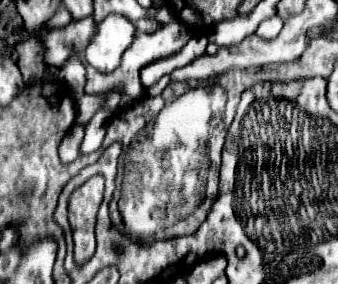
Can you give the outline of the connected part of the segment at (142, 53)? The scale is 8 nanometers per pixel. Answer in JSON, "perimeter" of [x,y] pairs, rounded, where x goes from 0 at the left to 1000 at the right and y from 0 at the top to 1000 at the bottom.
{"perimeter":[[[515,74],[503,88],[485,88],[473,102],[462,102],[450,123],[426,123],[426,116],[402,116],[402,137],[396,151],[379,165],[379,180],[367,187],[361,201],[361,222],[355,236],[325,257],[325,264],[302,264],[302,257],[284,257],[269,232],[254,236],[254,296],[251,327],[296,327],[296,320],[314,320],[314,313],[331,313],[343,299],[361,299],[367,306],[367,327],[385,335],[396,356],[408,356],[435,335],[435,320],[420,306],[414,285],[414,246],[426,229],[450,222],[450,215],[467,215],[467,208],[485,208],[485,201],[503,201],[503,194],[521,194],[562,137],[574,130],[574,102],[562,88],[544,88],[538,74]]]}

